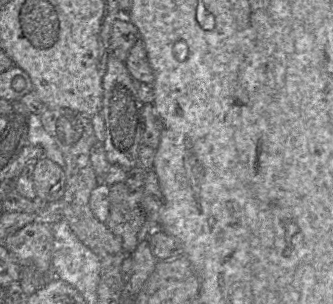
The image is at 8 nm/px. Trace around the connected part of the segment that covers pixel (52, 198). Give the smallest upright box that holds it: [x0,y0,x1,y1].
[33,157,66,203]

